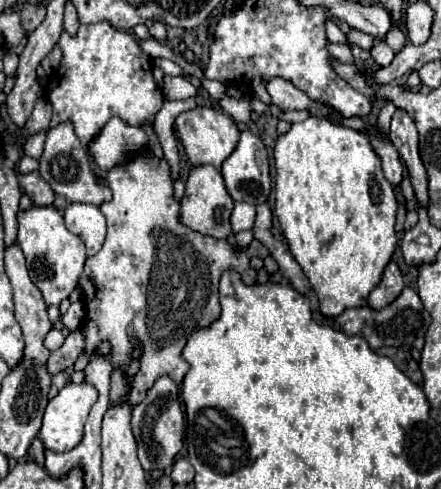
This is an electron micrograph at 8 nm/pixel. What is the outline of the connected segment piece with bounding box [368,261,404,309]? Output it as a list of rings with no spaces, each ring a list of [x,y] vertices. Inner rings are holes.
[[[390,261],[386,271],[384,271],[384,277],[382,277],[380,285],[370,293],[368,305],[374,307],[374,309],[382,309],[384,305],[390,305],[400,295],[402,289],[404,289],[402,273],[400,273],[398,265],[394,261]]]

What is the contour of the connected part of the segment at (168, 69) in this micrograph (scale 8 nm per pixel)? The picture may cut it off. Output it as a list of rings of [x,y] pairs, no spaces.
[[[158,57],[153,60],[153,64],[156,67],[160,67],[162,71],[167,75],[172,76],[187,76],[188,74],[176,63],[171,60]]]

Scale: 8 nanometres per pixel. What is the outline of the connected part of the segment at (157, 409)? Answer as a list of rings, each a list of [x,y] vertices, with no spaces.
[[[160,377],[154,387],[148,391],[146,399],[132,409],[132,433],[138,443],[138,459],[144,471],[166,469],[172,465],[176,453],[182,449],[182,431],[184,431],[184,413],[178,395],[178,387],[170,377]]]

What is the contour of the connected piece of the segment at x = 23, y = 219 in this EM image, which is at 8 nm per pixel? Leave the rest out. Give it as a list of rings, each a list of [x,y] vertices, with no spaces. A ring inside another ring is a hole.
[[[32,207],[30,211],[20,211],[18,217],[18,243],[26,255],[26,265],[30,271],[30,279],[32,283],[40,289],[46,305],[60,305],[76,287],[80,273],[84,269],[84,261],[86,261],[86,245],[82,243],[80,237],[72,235],[66,227],[64,227],[64,219],[62,213],[54,207]]]

